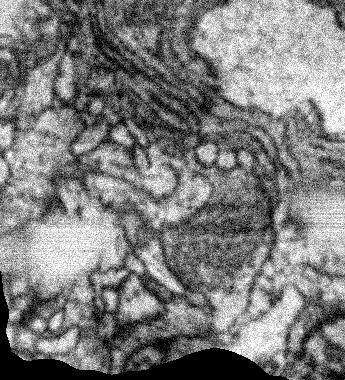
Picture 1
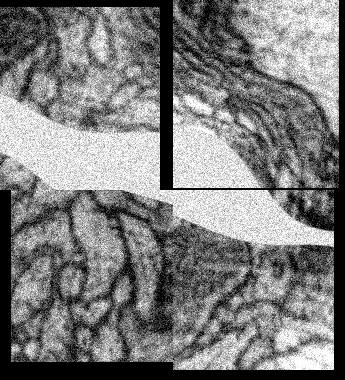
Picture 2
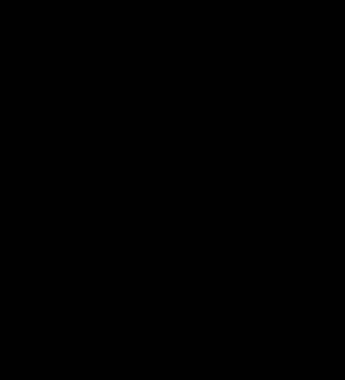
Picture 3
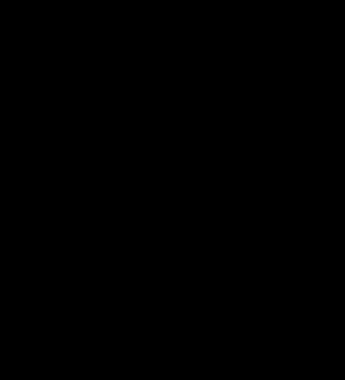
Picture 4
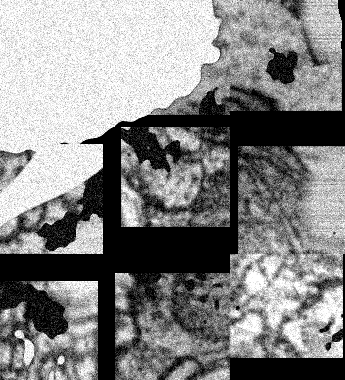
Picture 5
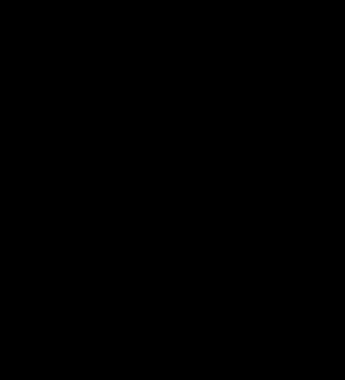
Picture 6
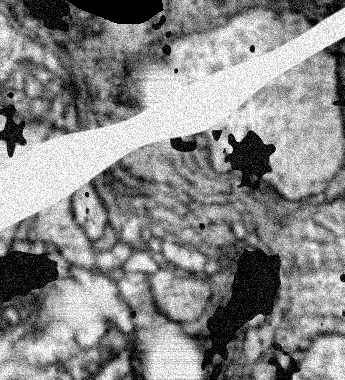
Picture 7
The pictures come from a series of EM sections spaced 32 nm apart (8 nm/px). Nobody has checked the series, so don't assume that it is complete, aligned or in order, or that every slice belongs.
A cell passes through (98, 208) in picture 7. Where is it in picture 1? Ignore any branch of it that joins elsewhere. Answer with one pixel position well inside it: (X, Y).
(67, 75)

